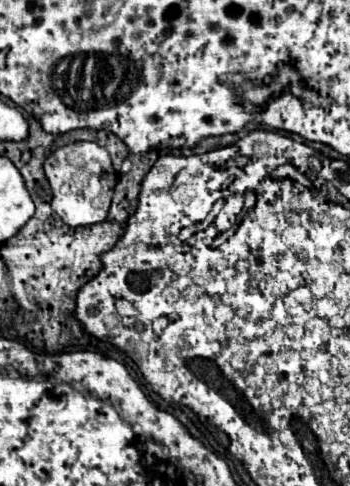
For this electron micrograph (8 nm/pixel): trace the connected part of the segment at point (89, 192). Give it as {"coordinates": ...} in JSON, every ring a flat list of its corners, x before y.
{"coordinates":[[73,142,61,146,45,158,43,170,53,190,51,206,67,226,90,226,107,220,111,196,115,190,115,170,103,146,95,142]]}

